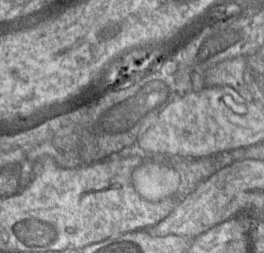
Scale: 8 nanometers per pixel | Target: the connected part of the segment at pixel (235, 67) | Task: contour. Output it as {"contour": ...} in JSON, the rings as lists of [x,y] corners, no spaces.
{"contour":[[[235,57],[217,63],[207,70],[205,86],[228,86],[245,91],[244,72],[247,57]]]}

